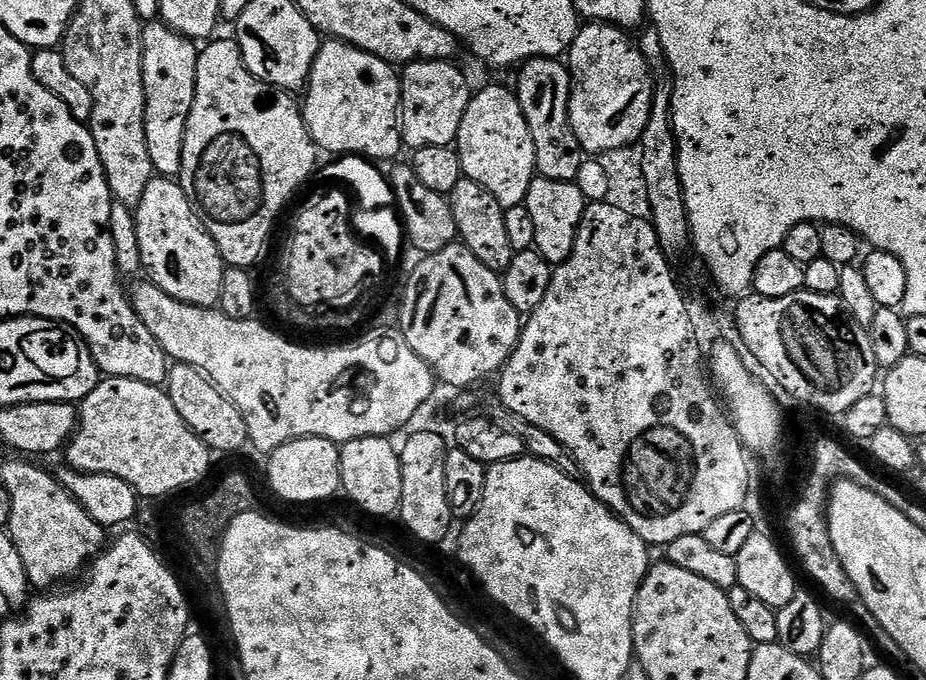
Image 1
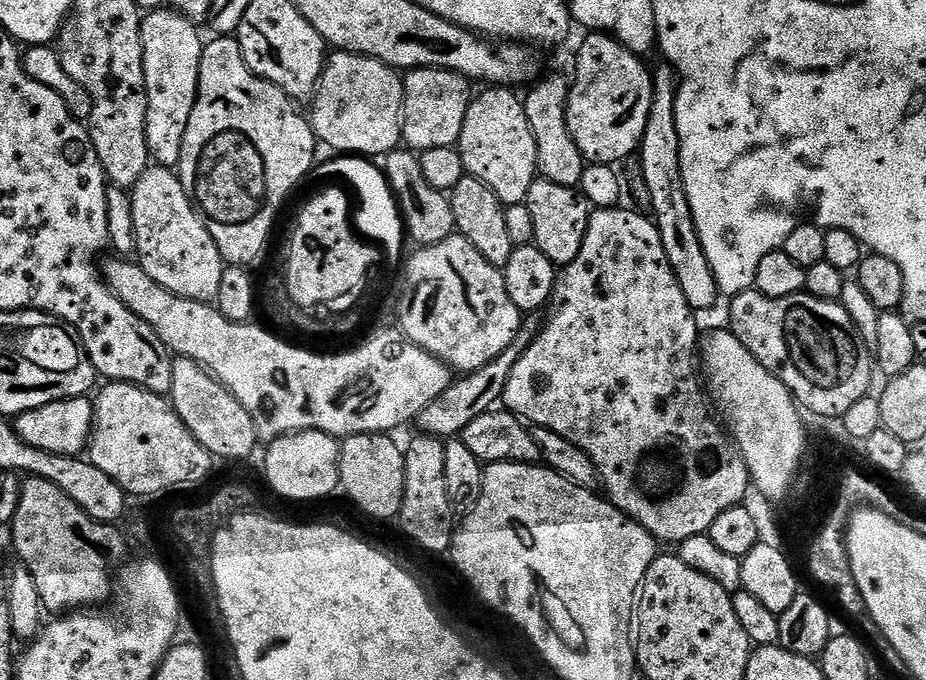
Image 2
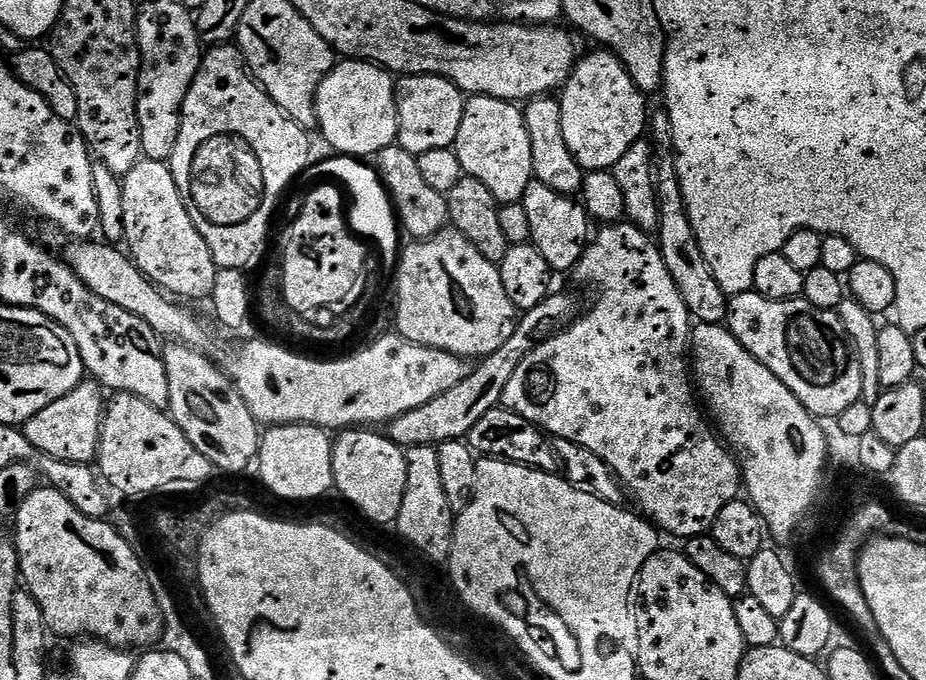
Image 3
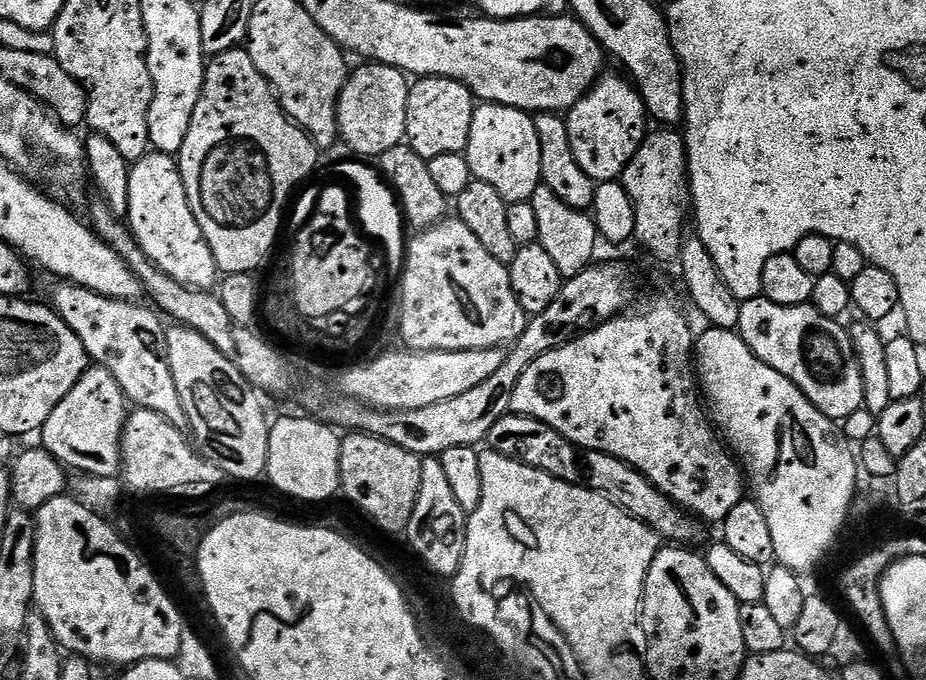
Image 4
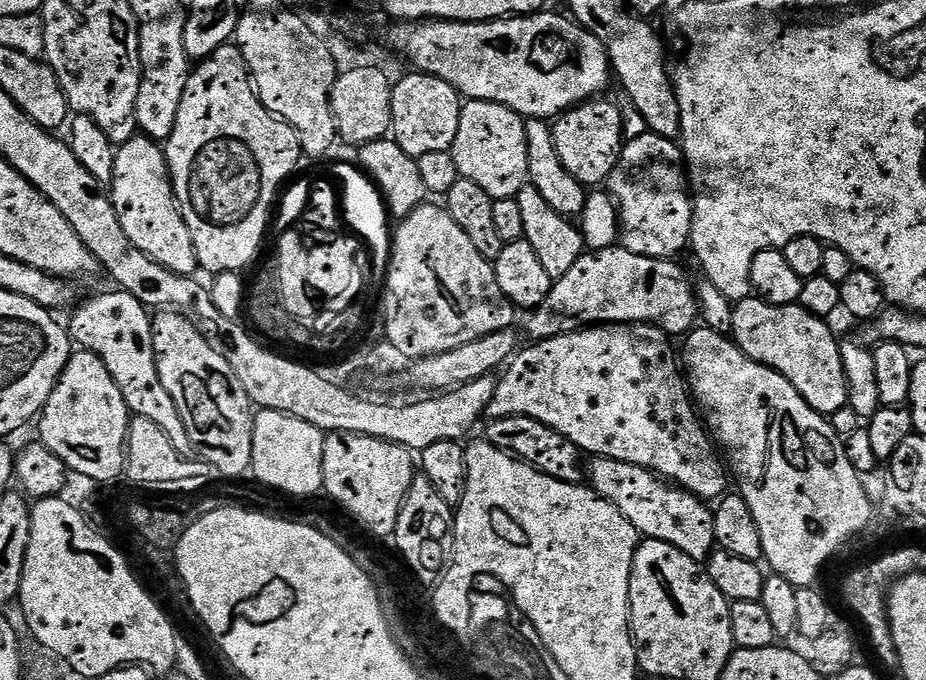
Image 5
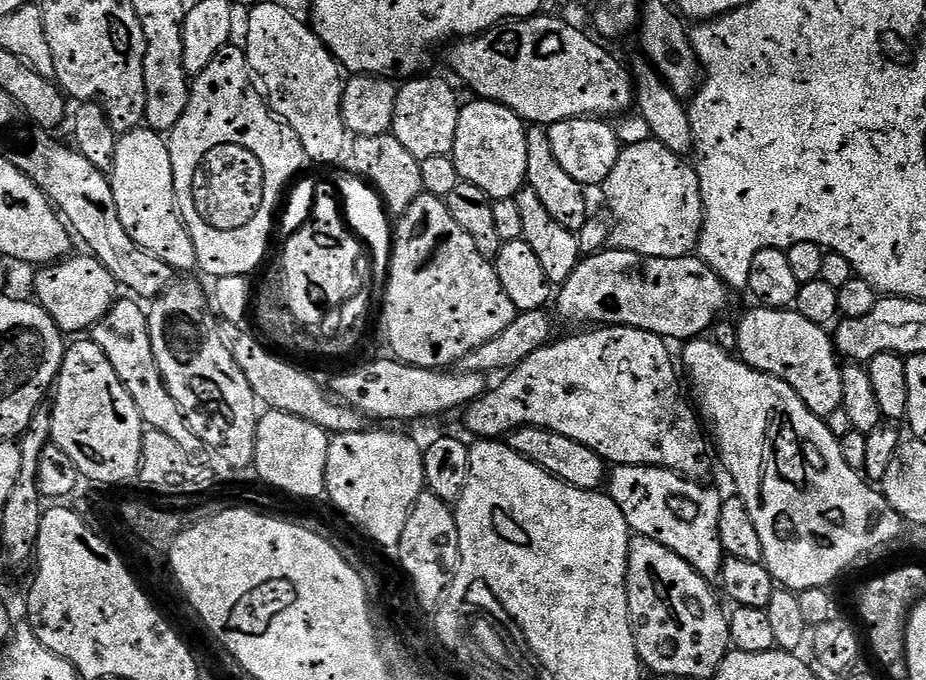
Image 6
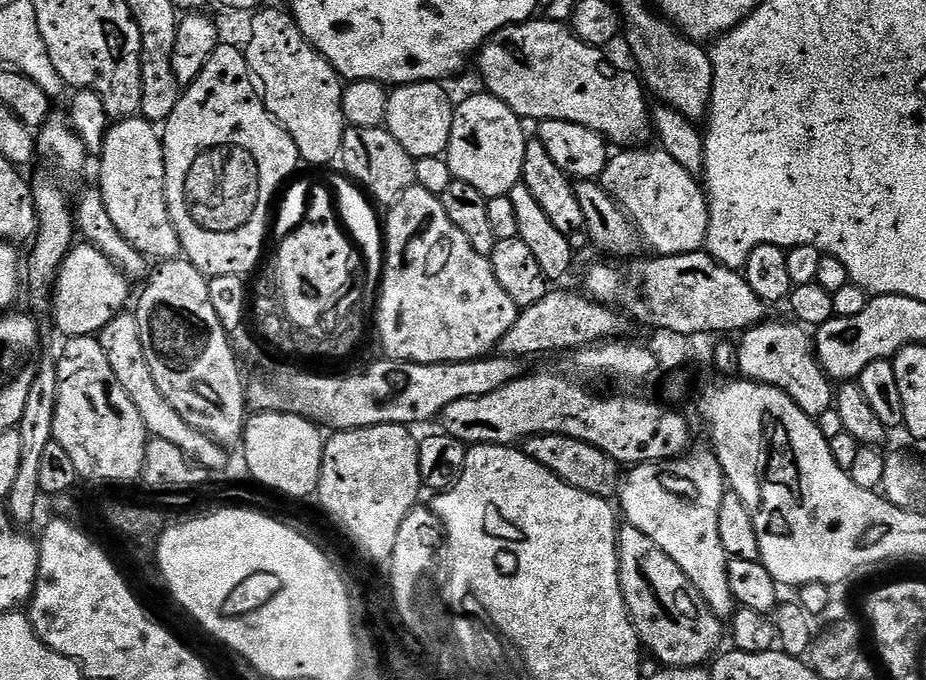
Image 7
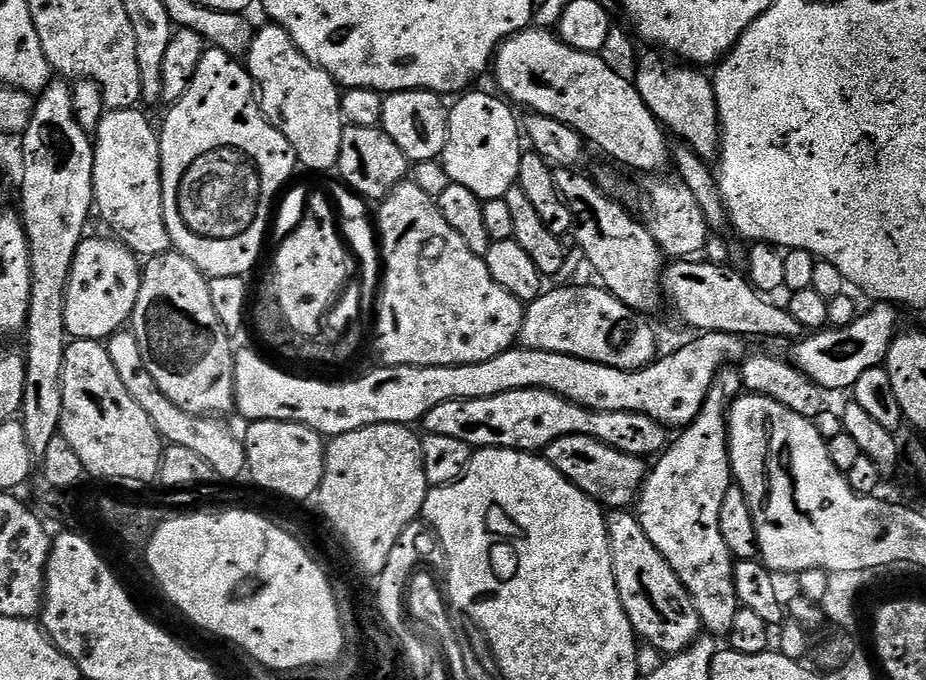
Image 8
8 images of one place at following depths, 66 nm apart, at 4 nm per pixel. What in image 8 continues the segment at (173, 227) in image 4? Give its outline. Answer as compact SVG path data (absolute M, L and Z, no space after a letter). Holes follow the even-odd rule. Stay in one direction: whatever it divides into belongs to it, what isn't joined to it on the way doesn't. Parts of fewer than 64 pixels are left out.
M136 108L105 111L94 133L95 211L116 228L115 239L137 257L157 256L172 248L164 221L164 199L160 181L160 137L157 129Z

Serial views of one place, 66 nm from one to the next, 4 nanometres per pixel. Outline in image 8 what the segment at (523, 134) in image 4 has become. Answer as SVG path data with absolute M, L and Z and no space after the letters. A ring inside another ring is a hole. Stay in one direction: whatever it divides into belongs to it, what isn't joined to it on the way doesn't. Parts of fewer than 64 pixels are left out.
M465 91L457 99L461 100L448 108L448 137L442 163L449 181L466 186L466 190L472 191L480 201L502 200L518 184L522 124L499 95L476 91Z

